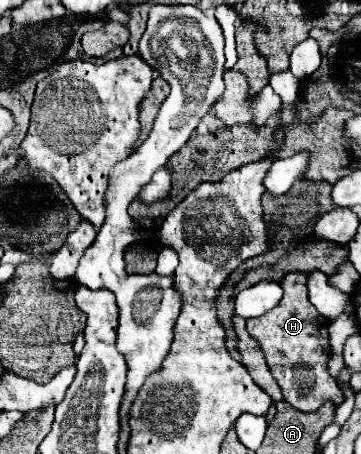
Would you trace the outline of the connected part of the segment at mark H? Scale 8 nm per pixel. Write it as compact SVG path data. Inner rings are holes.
M287 273L281 281L283 299L279 305L261 317L247 319L247 331L259 343L267 367L281 387L283 401L297 411L317 411L325 401L333 401L335 405L343 401L343 393L327 365L331 357L327 337L329 321L309 303L307 277L309 273Z

